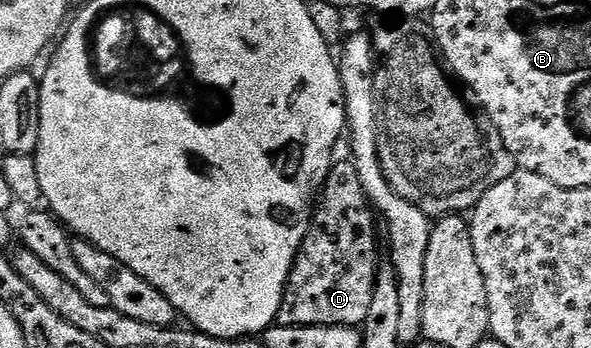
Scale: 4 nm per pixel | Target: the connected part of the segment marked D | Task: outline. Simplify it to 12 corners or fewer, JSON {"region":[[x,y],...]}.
{"region":[[335,161],[279,326],[357,326],[377,280],[376,214]]}

